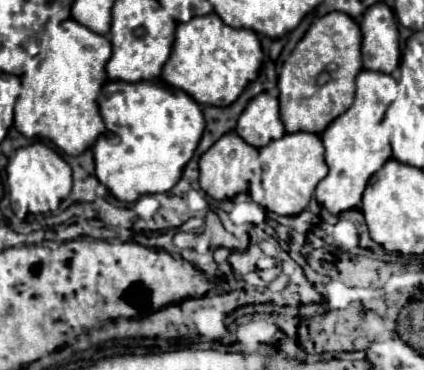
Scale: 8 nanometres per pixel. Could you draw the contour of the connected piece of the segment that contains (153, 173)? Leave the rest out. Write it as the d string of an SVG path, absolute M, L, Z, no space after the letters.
M110 80L102 86L98 106L108 134L102 134L92 146L96 162L96 178L122 202L134 202L144 194L168 192L180 180L182 168L188 164L202 138L204 116L200 104L194 102L194 98L190 98L184 90L168 86L162 80L136 82L136 84Z

